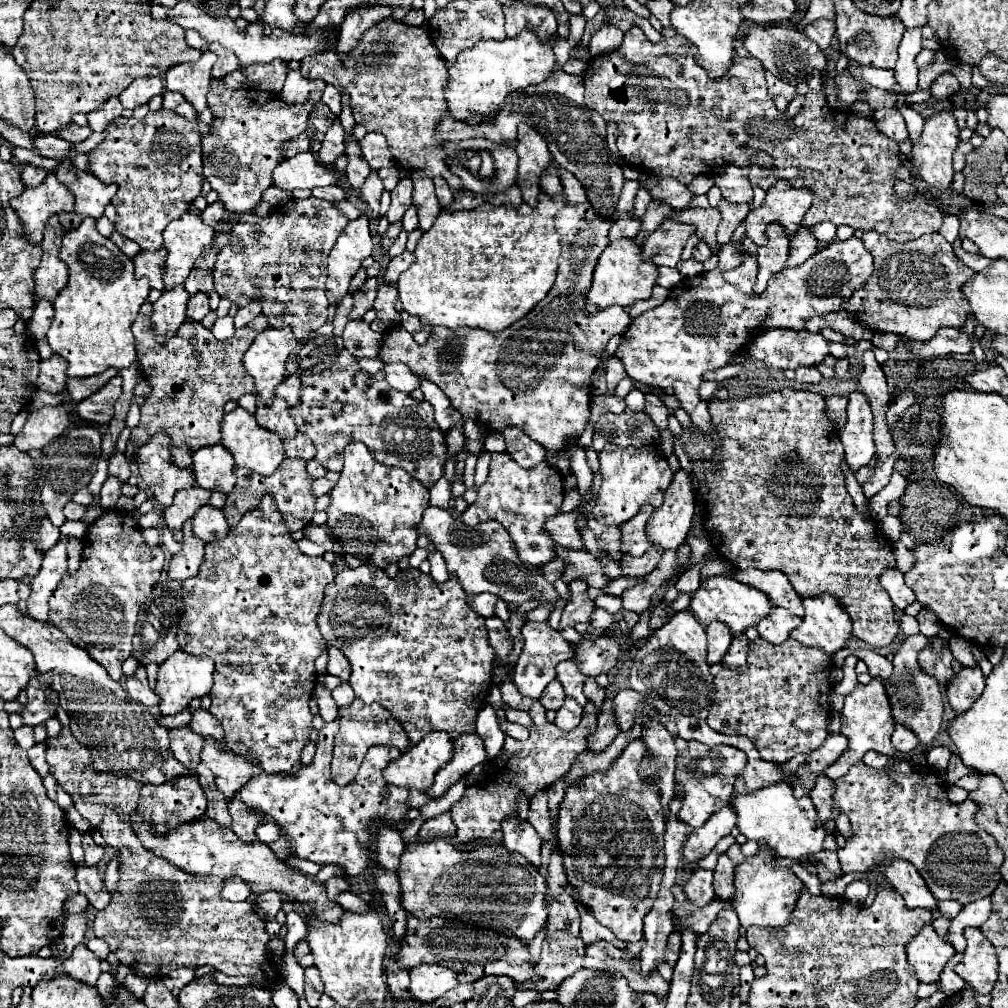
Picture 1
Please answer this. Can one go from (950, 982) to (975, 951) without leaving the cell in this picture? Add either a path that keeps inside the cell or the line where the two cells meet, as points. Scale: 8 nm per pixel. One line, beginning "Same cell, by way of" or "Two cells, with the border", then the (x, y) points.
Two cells, with the border (963, 953), (963, 959), (955, 965), (955, 973), (966, 983)

